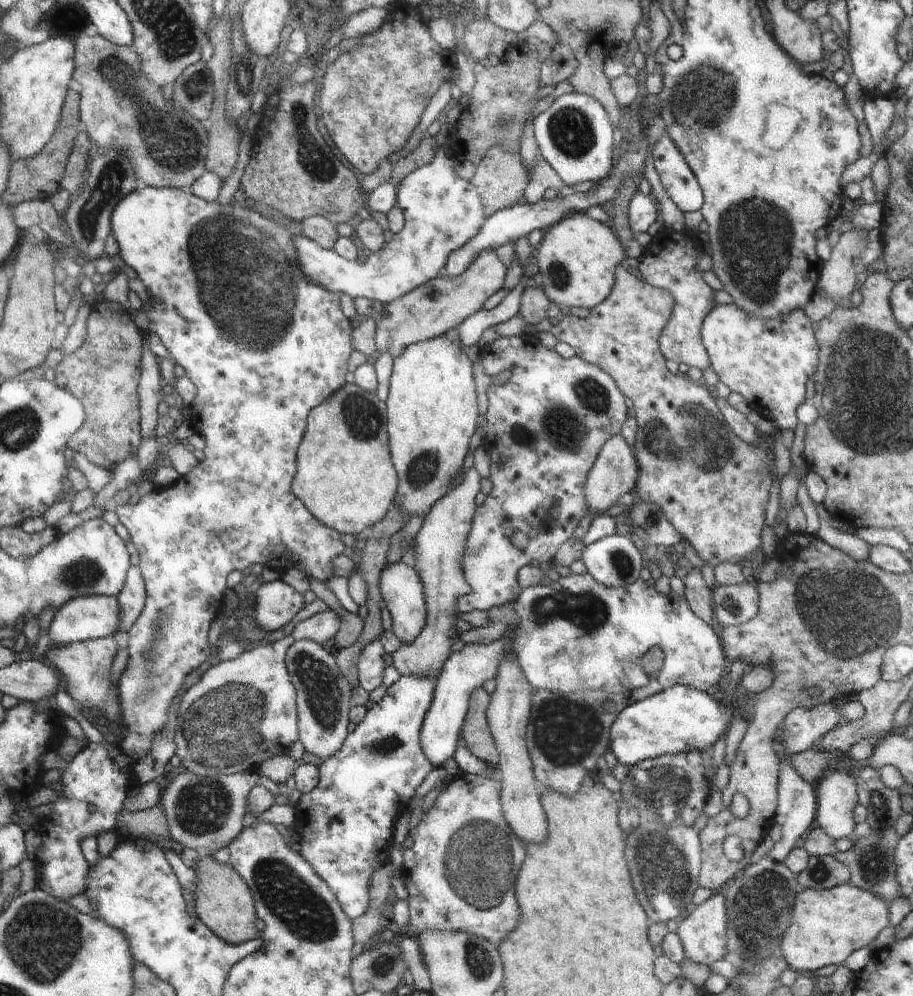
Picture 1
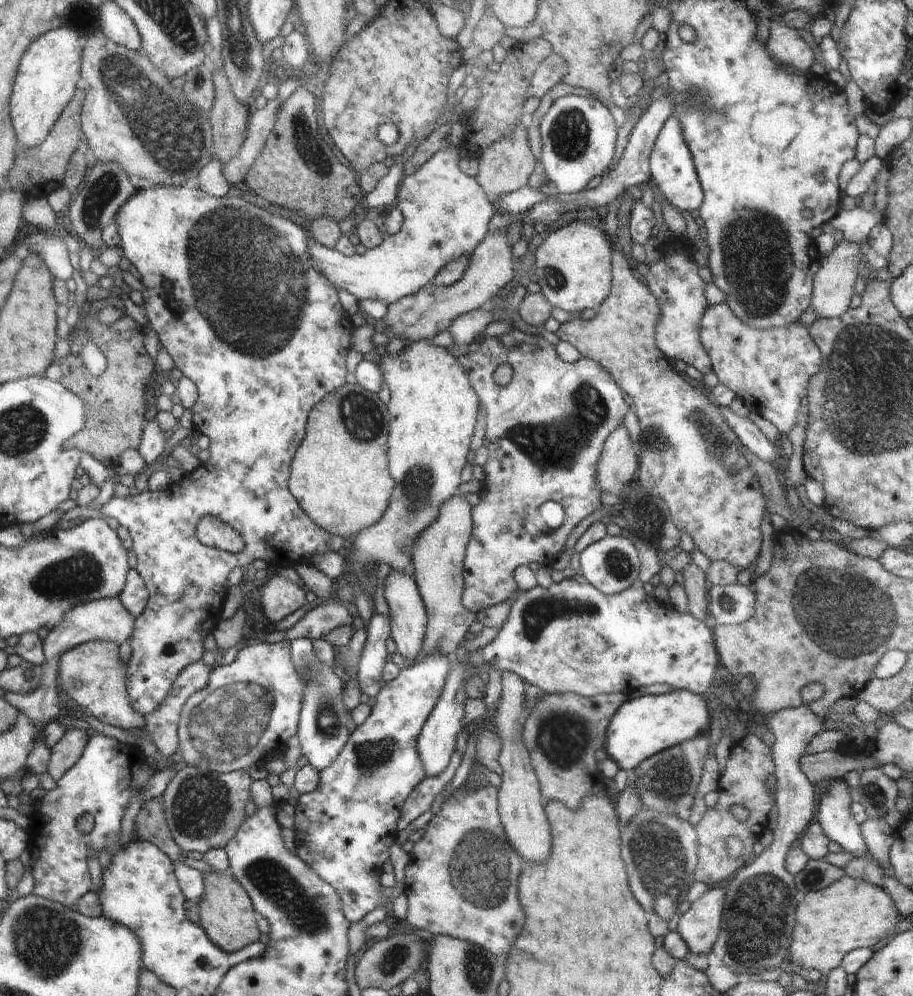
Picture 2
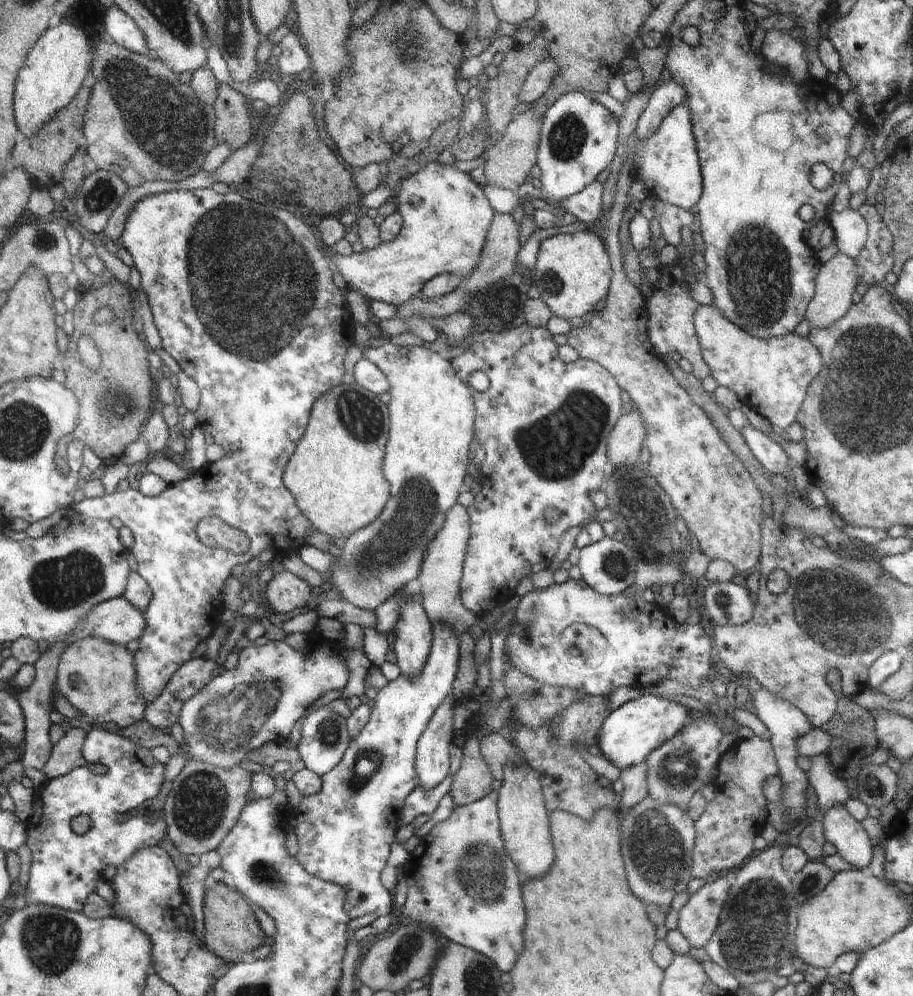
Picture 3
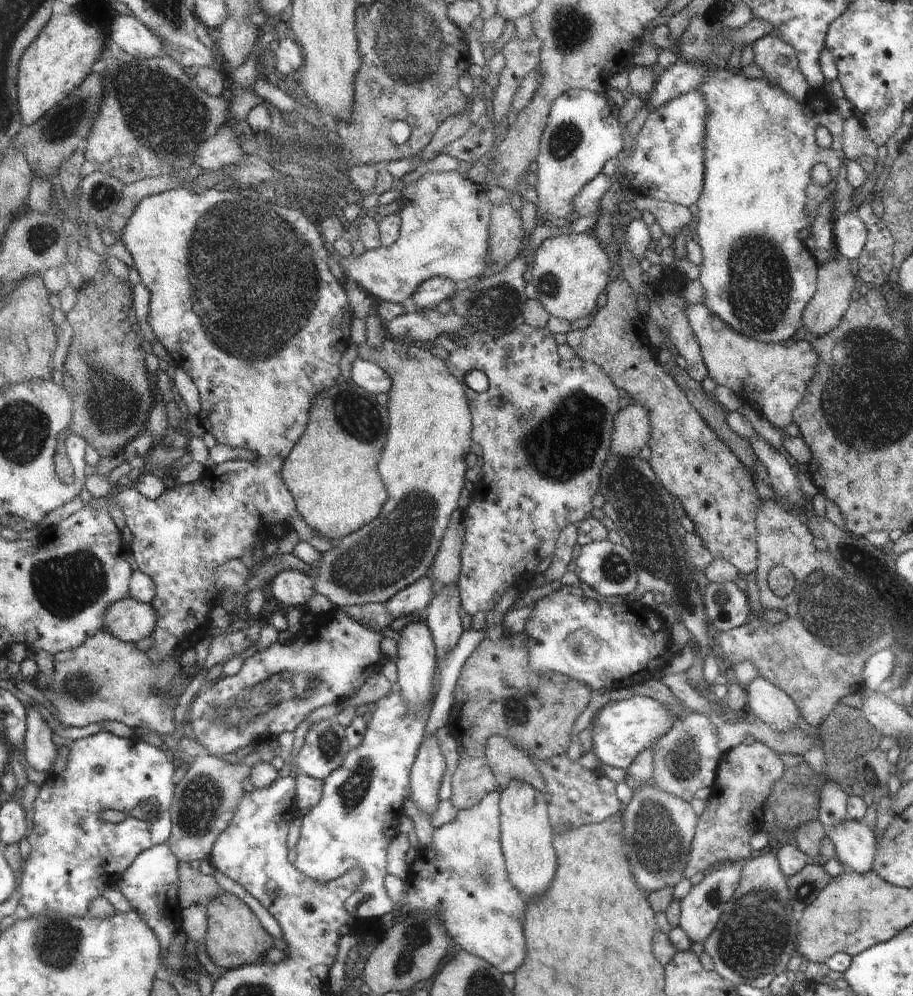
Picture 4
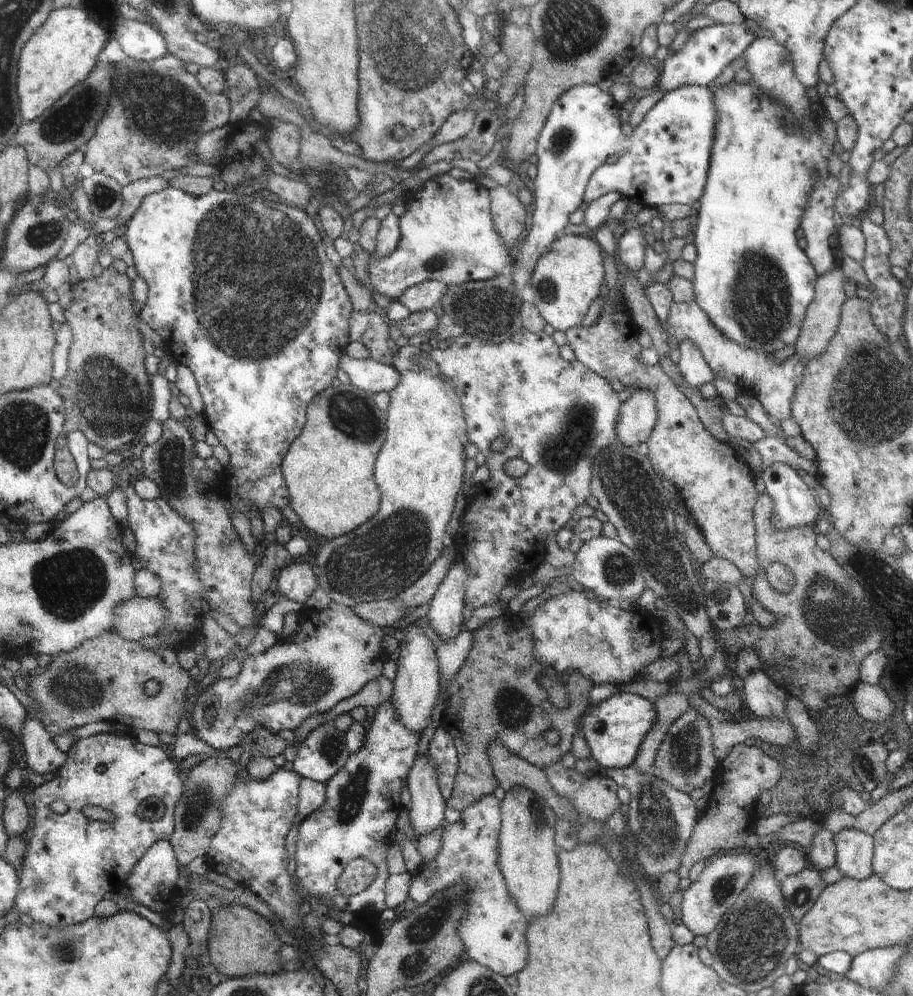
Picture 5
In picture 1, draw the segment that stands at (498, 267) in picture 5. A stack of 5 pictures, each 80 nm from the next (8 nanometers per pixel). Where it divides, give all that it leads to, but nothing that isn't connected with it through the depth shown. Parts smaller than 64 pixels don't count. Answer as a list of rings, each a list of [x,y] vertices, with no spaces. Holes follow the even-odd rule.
[[[439,146],[435,157],[427,165],[414,169],[408,176],[402,178],[397,188],[396,205],[404,213],[404,226],[394,233],[390,242],[385,243],[379,251],[374,251],[363,261],[342,258],[342,255],[334,249],[326,250],[303,234],[295,234],[297,258],[309,281],[330,292],[347,294],[352,299],[364,297],[380,301],[385,305],[416,289],[417,286],[424,285],[426,281],[440,276],[444,266],[448,264],[448,257],[476,237],[486,219],[481,195],[473,183],[462,179],[454,172],[456,163],[458,160],[452,154],[451,146]]]

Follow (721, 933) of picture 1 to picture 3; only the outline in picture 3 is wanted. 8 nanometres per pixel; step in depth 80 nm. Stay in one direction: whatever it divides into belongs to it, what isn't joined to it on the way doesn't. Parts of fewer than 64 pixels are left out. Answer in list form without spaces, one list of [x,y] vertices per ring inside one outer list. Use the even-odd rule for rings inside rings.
[[[718,877],[712,882],[707,882],[693,896],[689,897],[687,904],[680,910],[676,928],[689,942],[692,949],[704,949],[720,924],[721,912],[725,906],[731,888],[731,879]]]

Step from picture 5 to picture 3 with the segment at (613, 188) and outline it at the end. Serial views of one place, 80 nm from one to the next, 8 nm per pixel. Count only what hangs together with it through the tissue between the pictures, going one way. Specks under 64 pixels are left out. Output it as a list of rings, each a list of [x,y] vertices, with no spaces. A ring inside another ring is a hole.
[[[685,103],[676,106],[662,120],[658,130],[650,138],[644,139],[642,144],[640,159],[634,172],[636,182],[641,181],[646,185],[650,198],[683,210],[696,205],[704,193],[704,176],[690,108]],[[594,182],[594,185],[586,186],[581,193],[560,202],[560,206],[564,208],[565,213],[571,214],[576,220],[595,226],[601,218],[602,195],[602,182]]]

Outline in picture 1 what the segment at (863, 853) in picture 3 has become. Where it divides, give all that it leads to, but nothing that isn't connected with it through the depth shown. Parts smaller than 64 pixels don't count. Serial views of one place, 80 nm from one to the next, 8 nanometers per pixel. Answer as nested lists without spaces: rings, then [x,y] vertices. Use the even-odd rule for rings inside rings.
[[[828,769],[815,785],[815,824],[833,839],[856,836],[853,810],[860,804],[860,791],[856,790],[856,781],[850,776],[850,772]]]

